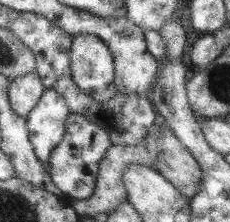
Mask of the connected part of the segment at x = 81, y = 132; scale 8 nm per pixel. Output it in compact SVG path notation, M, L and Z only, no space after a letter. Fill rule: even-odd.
M69 114L63 140L56 146L49 161L51 180L65 198L85 200L92 195L98 177L100 160L112 145L108 132L104 128L90 121L85 115Z

